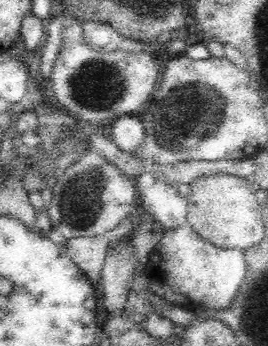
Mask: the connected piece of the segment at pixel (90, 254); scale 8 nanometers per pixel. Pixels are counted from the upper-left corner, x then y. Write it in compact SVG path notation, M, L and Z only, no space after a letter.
M135 212L127 218L123 218L113 230L105 232L105 234L76 236L66 240L64 246L71 261L85 273L85 276L89 277L94 286L94 292L97 292L96 296L101 294L97 290L97 284L101 280L102 266L107 252L122 240L128 239L137 226L139 226L139 219L138 212Z

